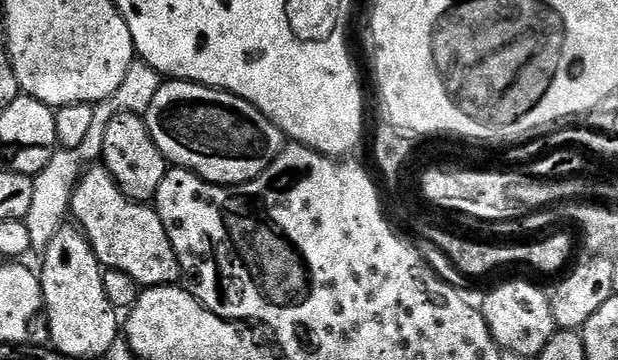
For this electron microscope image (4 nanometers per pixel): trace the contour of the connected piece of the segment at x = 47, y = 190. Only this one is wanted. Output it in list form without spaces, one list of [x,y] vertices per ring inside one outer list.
[[[135,59],[115,95],[94,106],[90,129],[82,143],[79,143],[79,147],[77,149],[58,148],[51,163],[47,163],[47,167],[43,167],[43,171],[39,171],[33,178],[35,191],[31,198],[31,207],[27,210],[24,220],[27,223],[27,232],[31,235],[34,250],[44,251],[51,243],[51,239],[55,239],[55,231],[59,231],[70,220],[73,192],[80,183],[81,175],[87,166],[94,164],[100,158],[107,124],[119,112],[143,115],[149,109],[152,99],[158,94],[161,84],[163,84],[163,77],[157,69],[151,68],[145,61]]]

